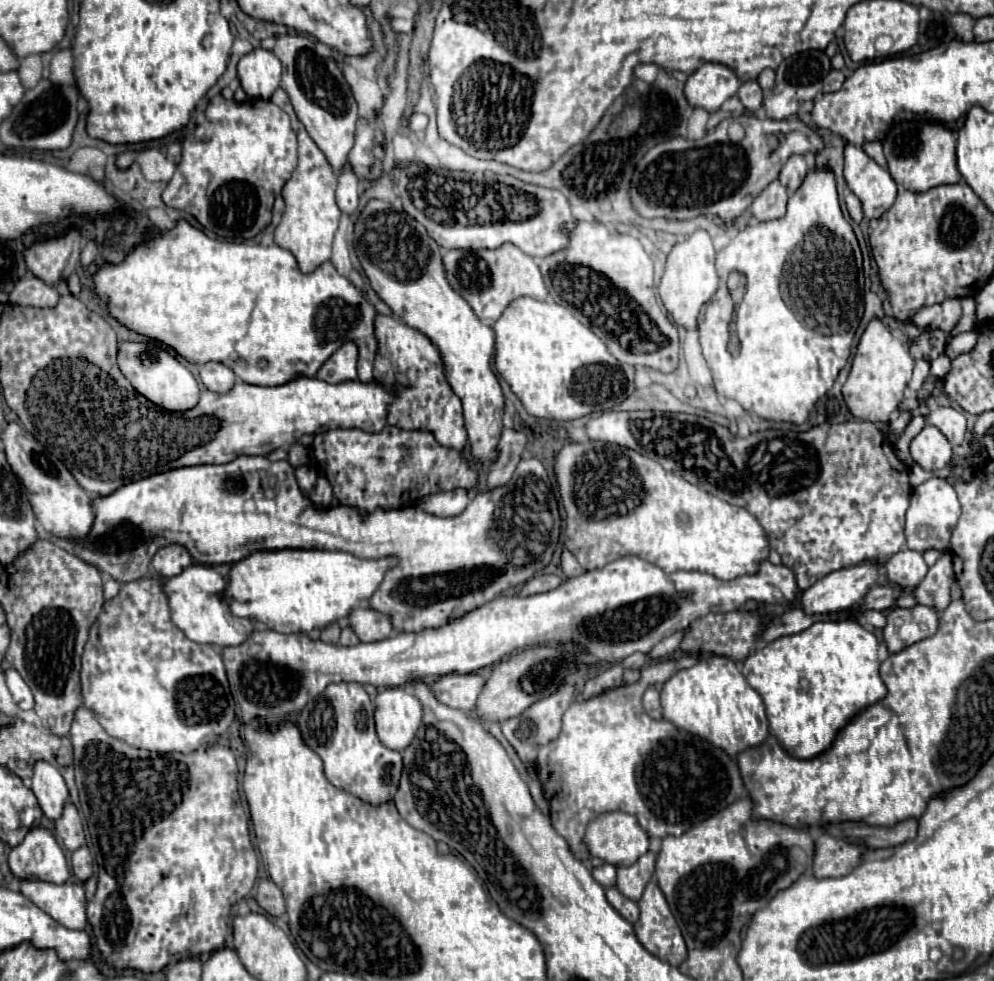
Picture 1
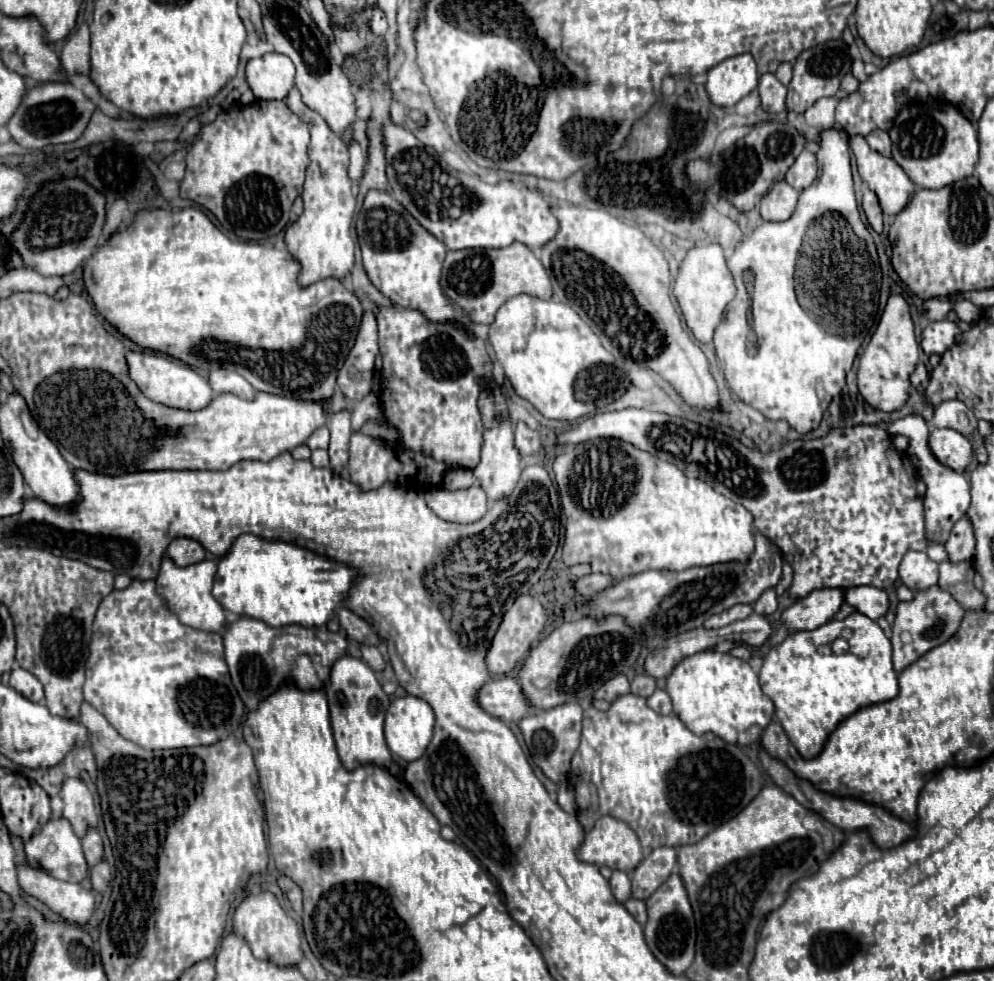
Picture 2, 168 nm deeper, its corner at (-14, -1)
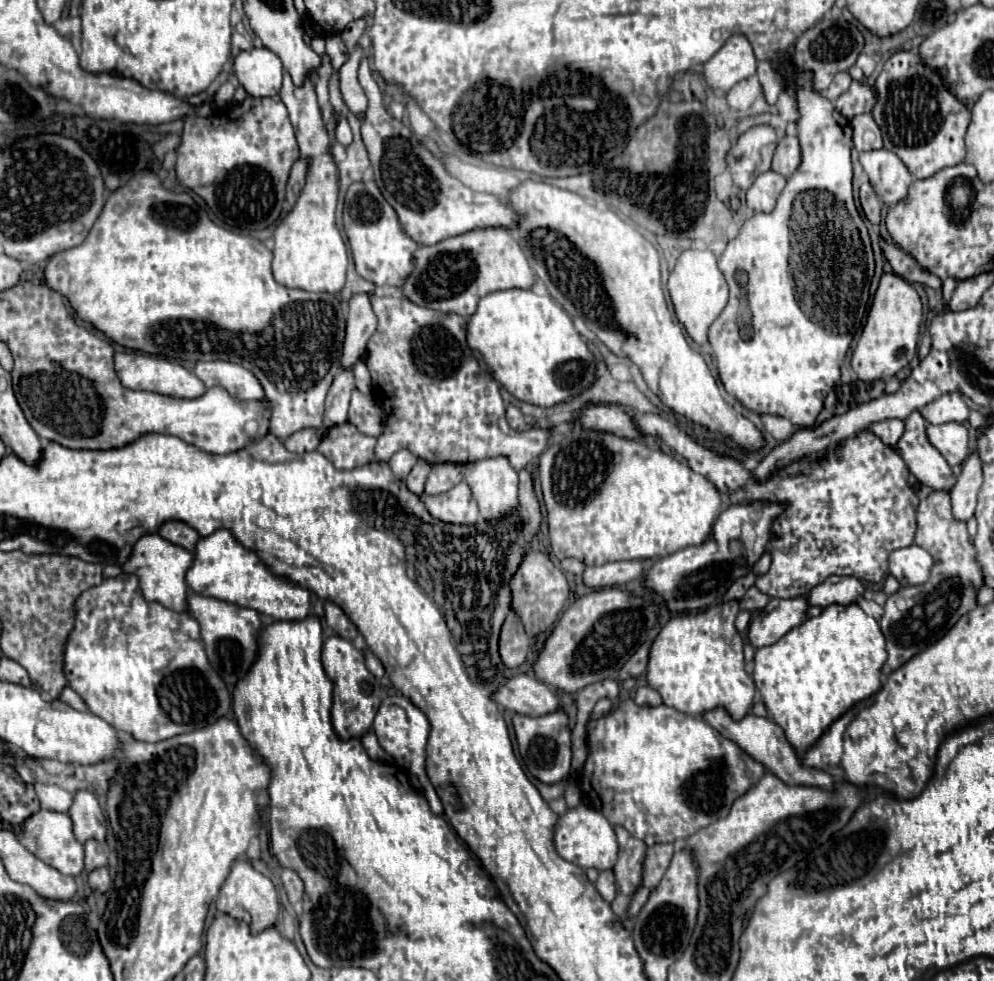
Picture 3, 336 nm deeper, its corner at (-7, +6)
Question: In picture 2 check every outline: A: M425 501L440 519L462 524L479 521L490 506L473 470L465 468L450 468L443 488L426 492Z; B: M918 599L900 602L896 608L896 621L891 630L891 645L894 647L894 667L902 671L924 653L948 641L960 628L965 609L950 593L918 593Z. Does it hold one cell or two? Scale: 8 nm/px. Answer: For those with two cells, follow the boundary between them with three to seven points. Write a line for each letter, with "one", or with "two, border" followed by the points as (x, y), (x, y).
A: two, border (478, 484), (472, 484), (464, 488), (443, 489)
B: one

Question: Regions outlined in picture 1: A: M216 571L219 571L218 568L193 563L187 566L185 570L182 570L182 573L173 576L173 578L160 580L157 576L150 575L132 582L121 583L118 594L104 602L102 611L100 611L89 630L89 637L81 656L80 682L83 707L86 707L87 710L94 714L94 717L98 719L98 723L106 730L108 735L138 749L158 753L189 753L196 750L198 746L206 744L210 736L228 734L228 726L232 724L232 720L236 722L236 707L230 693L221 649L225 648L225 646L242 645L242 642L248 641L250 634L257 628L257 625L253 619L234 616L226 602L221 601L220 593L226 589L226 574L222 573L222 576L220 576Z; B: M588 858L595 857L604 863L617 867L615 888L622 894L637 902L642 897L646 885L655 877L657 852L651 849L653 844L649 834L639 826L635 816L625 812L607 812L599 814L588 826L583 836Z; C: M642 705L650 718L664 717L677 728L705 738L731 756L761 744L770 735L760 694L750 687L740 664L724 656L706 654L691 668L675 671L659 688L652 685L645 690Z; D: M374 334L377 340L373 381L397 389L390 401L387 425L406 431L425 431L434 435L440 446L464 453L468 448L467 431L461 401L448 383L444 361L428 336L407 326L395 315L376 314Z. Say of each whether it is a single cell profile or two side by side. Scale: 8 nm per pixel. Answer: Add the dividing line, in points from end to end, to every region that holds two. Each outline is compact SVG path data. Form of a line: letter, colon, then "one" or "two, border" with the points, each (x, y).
A: two, border (162, 580), (161, 589), (171, 621), (190, 639), (221, 648)
B: two, border (651, 849), (640, 855), (629, 865), (617, 867)
C: two, border (659, 688), (658, 693), (661, 714), (663, 716)
D: one

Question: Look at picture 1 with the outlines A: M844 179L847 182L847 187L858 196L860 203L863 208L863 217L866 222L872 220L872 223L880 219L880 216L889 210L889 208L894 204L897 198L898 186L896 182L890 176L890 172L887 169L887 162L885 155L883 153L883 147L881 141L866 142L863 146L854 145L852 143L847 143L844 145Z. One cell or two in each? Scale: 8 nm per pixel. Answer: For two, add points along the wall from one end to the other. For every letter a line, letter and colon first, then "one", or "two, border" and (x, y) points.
A: two, border (862, 146), (874, 160), (886, 167)

